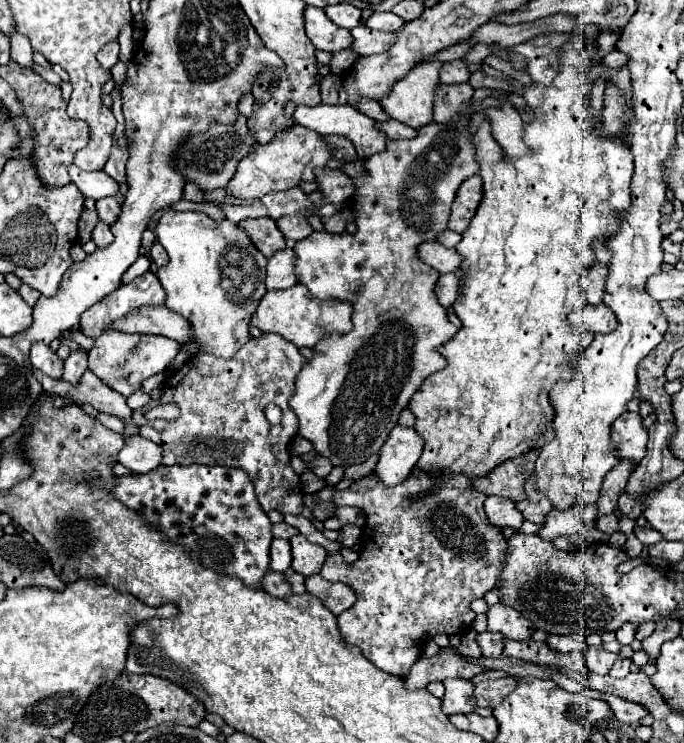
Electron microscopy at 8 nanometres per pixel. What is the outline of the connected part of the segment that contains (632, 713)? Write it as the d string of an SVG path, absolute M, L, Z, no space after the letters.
M601 695L599 697L601 701L605 701L611 711L615 713L615 717L627 725L637 725L637 721L641 717L647 715L647 709L643 709L643 705L635 705L631 701L623 701L621 697L615 697L615 695Z

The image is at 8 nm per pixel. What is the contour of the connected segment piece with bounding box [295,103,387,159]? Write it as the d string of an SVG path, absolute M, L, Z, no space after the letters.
M315 105L315 107L297 107L295 109L295 121L307 129L313 129L321 135L343 135L347 139L353 141L359 157L369 157L373 153L379 153L383 147L385 147L385 141L387 141L387 135L377 131L375 129L375 121L369 119L367 115L359 113L355 107L351 105Z

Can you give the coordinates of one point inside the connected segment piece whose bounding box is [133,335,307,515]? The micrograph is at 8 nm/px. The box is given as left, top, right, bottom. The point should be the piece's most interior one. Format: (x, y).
(222, 401)

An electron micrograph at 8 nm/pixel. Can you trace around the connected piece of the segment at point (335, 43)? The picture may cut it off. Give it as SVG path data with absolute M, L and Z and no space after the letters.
M317 7L305 9L305 31L311 43L321 51L337 53L351 45L351 31L339 29L335 23L329 21L325 11Z

